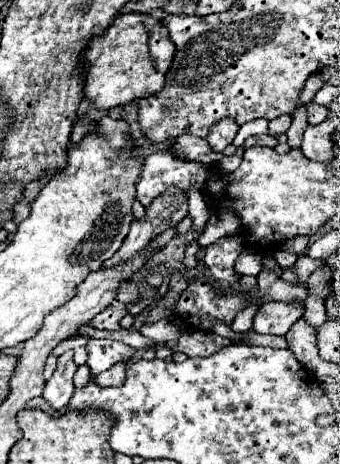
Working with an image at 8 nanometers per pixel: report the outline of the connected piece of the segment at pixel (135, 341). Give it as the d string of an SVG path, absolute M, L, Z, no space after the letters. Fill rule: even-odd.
M106 330L106 338L116 338L116 340L124 340L128 346L140 350L140 348L154 348L158 350L158 344L154 344L150 338L142 336L140 332L130 332L130 330L116 330L116 332L108 332Z

